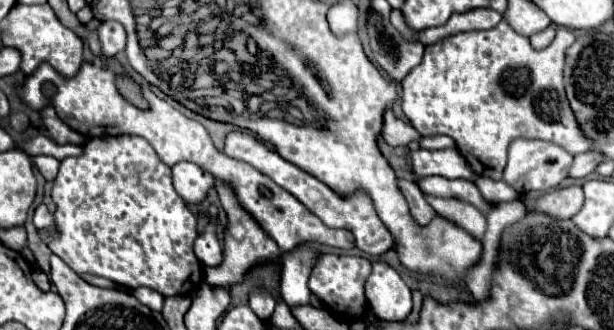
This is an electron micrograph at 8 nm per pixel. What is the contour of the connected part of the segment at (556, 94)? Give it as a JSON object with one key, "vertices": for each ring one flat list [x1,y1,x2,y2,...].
{"vertices":[[503,19,489,31,467,31,437,45,429,45,425,47,421,65,417,65,401,81,403,113,421,135,449,135,457,143,457,149,463,153,471,169,489,179,501,179,507,163,507,149,513,139,551,141,559,147,565,147,565,151,569,151,573,157,585,153,593,147,593,143,579,129,563,89,565,49,573,41,573,31,557,29,557,35,549,47,533,49,529,39,507,27,507,21]]}

